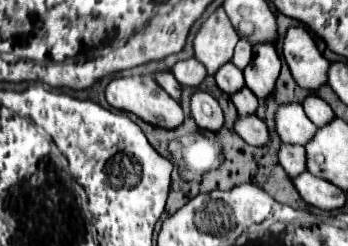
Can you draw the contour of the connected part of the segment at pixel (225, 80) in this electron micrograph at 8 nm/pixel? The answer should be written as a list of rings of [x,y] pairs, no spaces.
[[[228,63],[228,65],[220,67],[218,73],[214,75],[214,79],[216,79],[216,85],[228,95],[238,93],[244,87],[244,75],[234,63]]]

